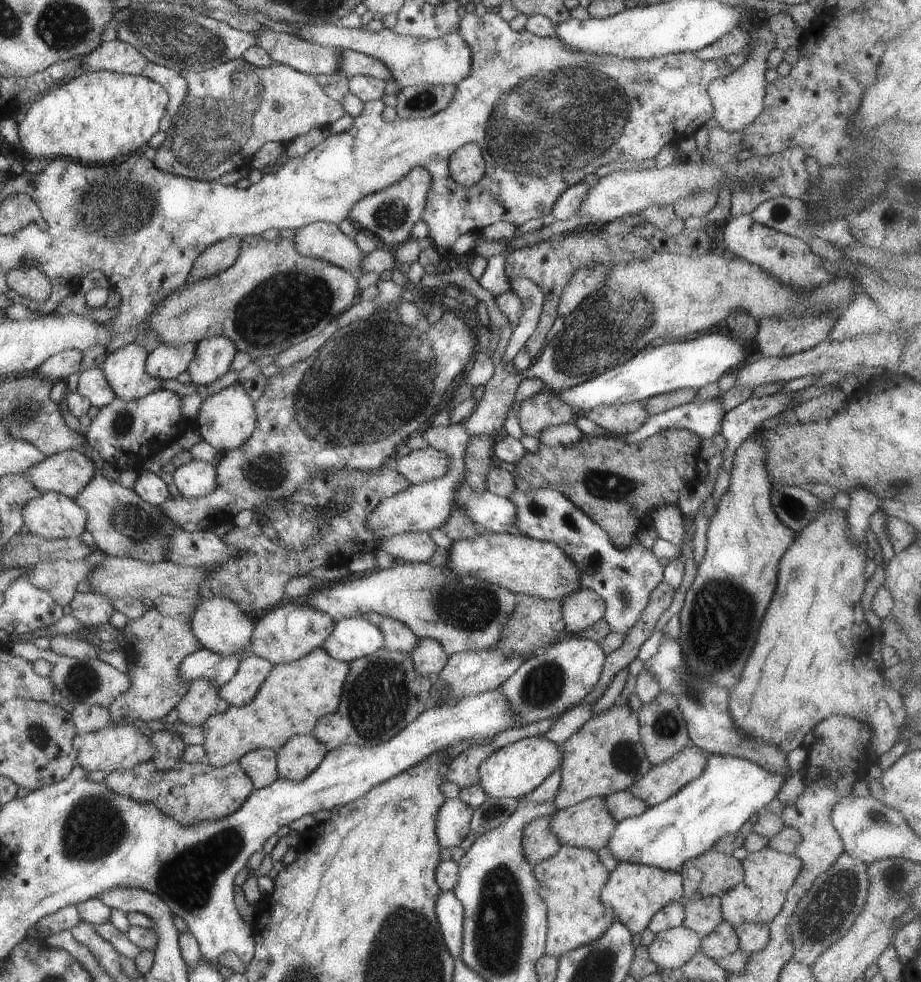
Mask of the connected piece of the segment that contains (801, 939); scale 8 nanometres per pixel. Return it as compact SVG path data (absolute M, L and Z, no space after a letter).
M840 853L826 872L820 873L796 905L787 929L794 945L792 960L811 966L820 953L848 934L864 910L870 882L863 860Z

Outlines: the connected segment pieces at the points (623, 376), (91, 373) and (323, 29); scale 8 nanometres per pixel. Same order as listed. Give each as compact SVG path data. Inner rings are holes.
M703 332L656 347L648 345L628 362L612 367L581 385L560 391L557 398L571 406L577 415L583 416L586 411L600 405L644 402L651 396L678 389L698 391L706 384L720 380L722 375L737 372L746 360L747 346L750 343L744 344L733 335L722 332Z
M101 367L82 370L77 391L83 397L89 398L91 404L98 408L110 404L114 400L114 397L116 397Z
M286 22L292 28L296 38L304 39L309 43L322 45L325 47L334 47L335 49L352 49L353 51L364 53L365 55L377 58L383 61L390 71L391 79L395 80L400 88L412 85L457 85L472 72L472 51L459 32L448 33L447 35L427 39L424 37L415 37L412 35L399 35L392 29L386 27L376 32L370 32L363 26L362 28L348 28L342 24L304 24Z

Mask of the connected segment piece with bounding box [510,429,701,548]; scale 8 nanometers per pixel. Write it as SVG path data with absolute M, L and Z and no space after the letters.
M666 429L655 432L637 443L629 443L612 435L590 436L582 433L580 440L567 446L543 445L535 453L526 451L515 469L510 472L515 478L515 488L522 491L537 488L554 488L581 508L597 522L617 548L626 548L634 541L638 530L653 528L651 512L659 506L678 504L679 492L697 482L696 462L699 458L700 436L686 429Z

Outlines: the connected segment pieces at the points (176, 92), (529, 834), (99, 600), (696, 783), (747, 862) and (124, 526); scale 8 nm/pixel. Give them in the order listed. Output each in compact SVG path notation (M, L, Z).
M148 61L146 66L141 70L141 75L152 79L154 82L160 83L169 94L167 104L167 114L173 117L188 92L186 79L179 71L166 68L158 63Z
M553 814L548 816L543 816L534 820L531 820L523 828L523 853L526 860L531 864L535 865L540 859L544 860L553 854L558 852L561 847L561 842L559 838L551 831L551 820L553 819Z
M76 591L70 602L72 616L75 616L82 624L82 628L95 627L106 624L114 612L114 605L106 595L94 593L81 593Z
M804 745L787 753L787 772L785 776L770 774L759 764L742 757L711 753L708 755L706 766L698 778L685 784L668 800L650 807L637 817L628 817L617 821L616 828L608 841L608 848L620 861L630 861L641 865L655 866L669 871L678 871L688 859L706 852L724 835L735 833L742 824L755 818L756 813L764 810L766 804L774 798L782 784L804 766L808 758L808 748Z
M770 846L749 852L742 861L744 880L721 896L721 913L724 921L733 927L744 923L768 923L781 911L787 892L795 883L802 868L802 861L795 854L781 853Z
M96 470L96 475L75 496L74 502L87 512L85 530L95 538L95 547L106 555L133 558L147 563L164 560L163 554L169 538L178 526L160 507L142 500L134 489L120 485L119 481L110 480L103 472Z

